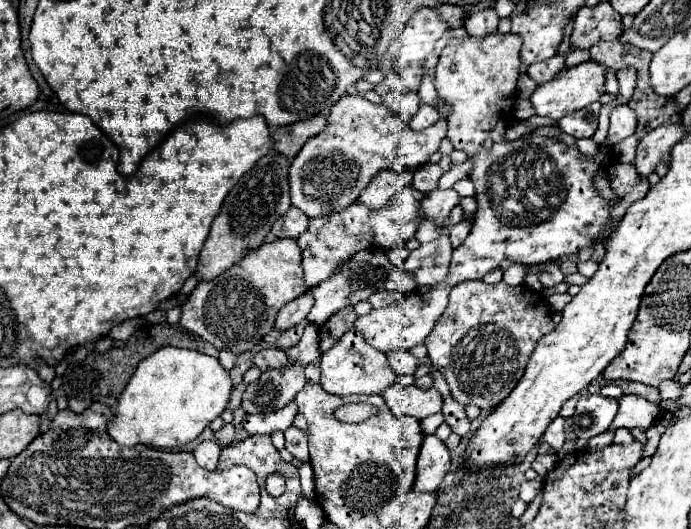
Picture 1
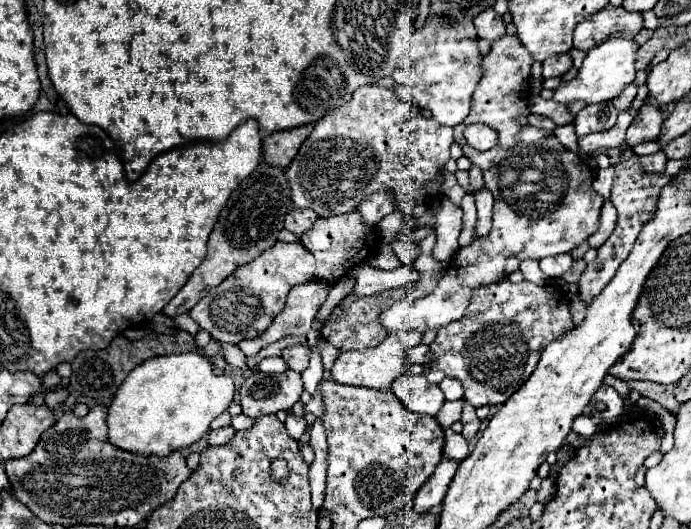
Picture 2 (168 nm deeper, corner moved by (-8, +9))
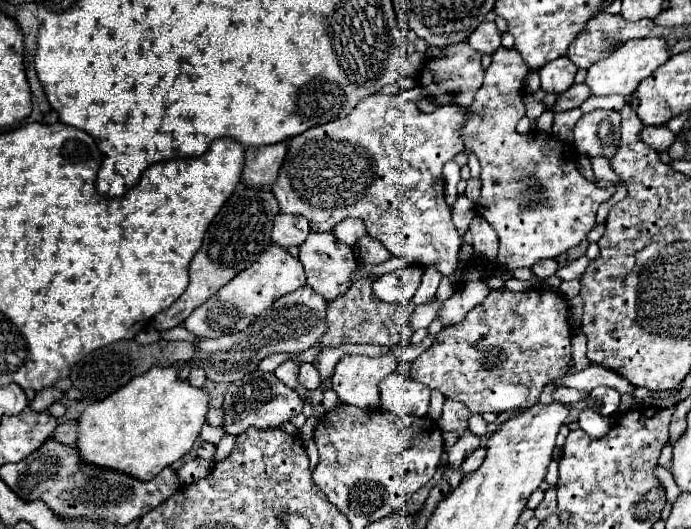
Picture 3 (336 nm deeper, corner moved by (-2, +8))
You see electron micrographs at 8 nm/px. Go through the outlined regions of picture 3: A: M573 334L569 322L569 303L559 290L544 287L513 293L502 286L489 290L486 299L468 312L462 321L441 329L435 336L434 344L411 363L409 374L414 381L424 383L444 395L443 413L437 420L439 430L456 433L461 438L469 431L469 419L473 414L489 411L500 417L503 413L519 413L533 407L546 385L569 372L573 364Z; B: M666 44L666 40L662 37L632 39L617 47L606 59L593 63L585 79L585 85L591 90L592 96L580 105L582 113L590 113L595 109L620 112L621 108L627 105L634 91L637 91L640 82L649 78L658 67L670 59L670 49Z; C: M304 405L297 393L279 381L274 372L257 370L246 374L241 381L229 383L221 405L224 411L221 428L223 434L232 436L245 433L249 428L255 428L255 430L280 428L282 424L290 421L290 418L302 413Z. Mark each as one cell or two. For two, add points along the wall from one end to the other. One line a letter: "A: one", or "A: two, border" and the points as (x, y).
A: two, border (445, 400), (461, 401), (473, 413)
B: two, border (592, 96), (618, 93), (628, 99)
C: one

